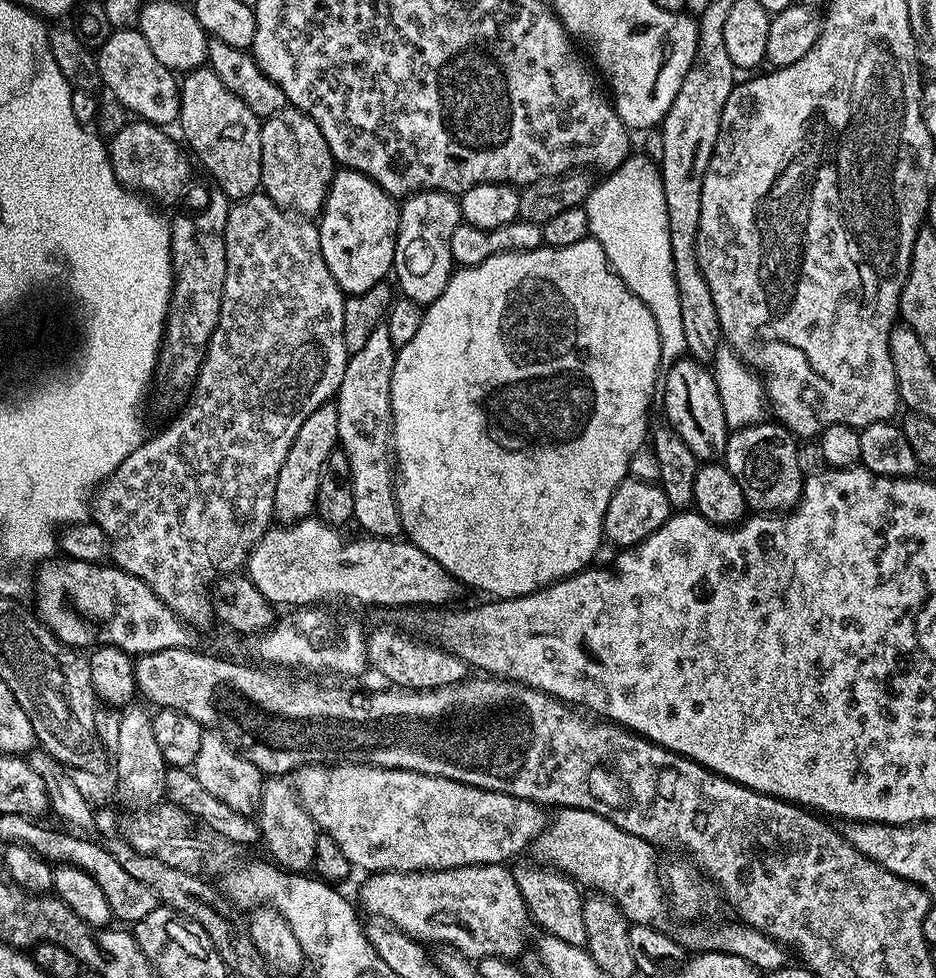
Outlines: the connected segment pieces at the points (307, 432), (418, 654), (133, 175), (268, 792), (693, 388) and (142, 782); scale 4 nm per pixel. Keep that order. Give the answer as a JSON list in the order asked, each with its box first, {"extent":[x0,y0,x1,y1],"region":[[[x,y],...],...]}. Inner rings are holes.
[{"extent":[274,402,338,522],"region":[[[329,402],[318,406],[310,418],[298,426],[298,434],[294,434],[294,442],[290,446],[290,454],[286,454],[286,462],[282,462],[282,470],[278,470],[278,486],[274,486],[274,516],[280,522],[307,520],[313,515],[318,498],[318,482],[322,478],[322,466],[326,466],[326,458],[338,448],[338,410],[335,403]]]},{"extent":[366,628,470,690],"region":[[[376,628],[373,632],[369,631],[366,636],[366,654],[371,671],[385,676],[389,685],[417,690],[441,688],[469,679],[470,669],[466,662],[462,662],[462,658],[413,636],[407,636],[396,628]]]},{"extent":[106,118,189,201],"region":[[[136,118],[122,126],[122,130],[114,133],[106,144],[118,182],[153,201],[174,199],[188,180],[189,157],[185,149],[179,143],[176,145],[164,132],[167,131],[163,127]]]},{"extent":[254,778,318,874],"region":[[[268,778],[264,781],[260,807],[254,819],[260,826],[260,839],[263,847],[268,847],[268,852],[273,861],[286,872],[304,874],[312,868],[314,862],[314,842],[318,829],[314,818],[302,806],[296,796],[296,789],[284,778]]]},{"extent":[662,358,730,462],"region":[[[685,358],[667,369],[662,376],[662,396],[667,423],[676,431],[678,438],[690,446],[697,461],[716,462],[724,455],[724,447],[730,435],[723,414],[718,386],[713,373],[699,360]]]},{"extent":[116,706,170,810],"region":[[[137,706],[125,707],[119,714],[120,725],[116,728],[116,796],[124,804],[129,804],[129,809],[139,810],[155,807],[165,799],[168,790],[168,770],[170,765],[162,758],[162,749],[158,747],[158,741],[154,738],[152,729],[152,716],[144,708]]]}]

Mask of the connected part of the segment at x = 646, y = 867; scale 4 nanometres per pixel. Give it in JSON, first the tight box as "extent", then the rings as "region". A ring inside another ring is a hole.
{"extent":[530,808,666,924],"region":[[[562,808],[555,813],[556,817],[549,819],[544,829],[536,835],[530,845],[535,859],[541,865],[555,869],[564,875],[571,877],[576,884],[591,890],[593,893],[609,896],[622,910],[622,914],[632,924],[651,924],[660,922],[666,912],[666,888],[662,883],[662,876],[656,873],[657,849],[647,840],[632,836],[626,830],[614,826],[602,814],[594,814],[590,810],[581,808]]]}

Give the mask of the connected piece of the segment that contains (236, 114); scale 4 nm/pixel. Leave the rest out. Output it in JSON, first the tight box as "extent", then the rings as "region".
{"extent":[178,67,262,202],"region":[[[210,67],[196,68],[192,72],[187,73],[179,81],[180,85],[180,119],[178,128],[184,131],[183,143],[190,149],[191,155],[200,159],[200,164],[206,171],[212,175],[212,180],[219,191],[228,195],[229,201],[235,202],[244,200],[247,196],[253,196],[255,192],[261,191],[260,179],[262,178],[262,134],[260,126],[261,117],[254,114],[254,110],[250,110],[250,106],[246,106],[246,102],[242,102],[242,98],[238,98],[238,94],[230,94],[230,90],[226,90],[226,85],[222,82],[222,78],[218,78],[218,74],[214,74],[214,70]]]}

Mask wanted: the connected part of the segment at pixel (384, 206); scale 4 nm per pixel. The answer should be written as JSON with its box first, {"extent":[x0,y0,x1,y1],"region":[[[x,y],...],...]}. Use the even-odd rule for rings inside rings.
{"extent":[318,167,400,296],"region":[[[341,167],[333,171],[332,185],[328,188],[328,197],[325,198],[324,207],[318,216],[318,227],[322,258],[326,258],[326,266],[330,274],[334,274],[334,282],[338,282],[341,292],[348,296],[362,294],[370,290],[370,286],[389,279],[399,221],[400,209],[397,201],[389,196],[386,190],[382,190],[382,186],[378,186],[366,174],[353,168]]]}

